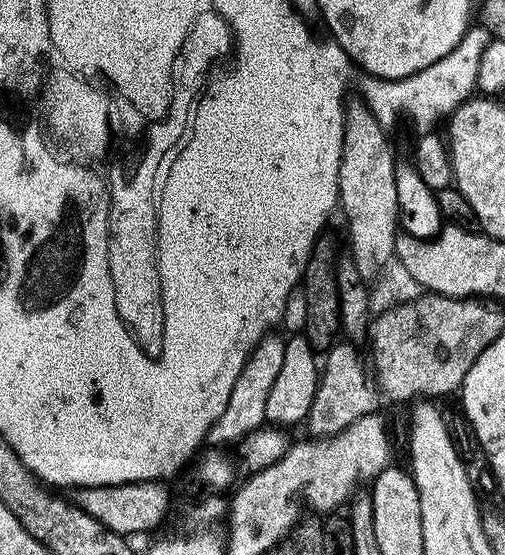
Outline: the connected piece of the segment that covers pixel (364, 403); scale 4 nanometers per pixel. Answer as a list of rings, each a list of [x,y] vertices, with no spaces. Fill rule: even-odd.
[[[343,340],[334,344],[319,368],[317,389],[311,402],[307,425],[308,435],[313,438],[328,438],[339,434],[359,418],[372,413],[377,408],[377,392],[369,385],[362,360],[350,341]]]

